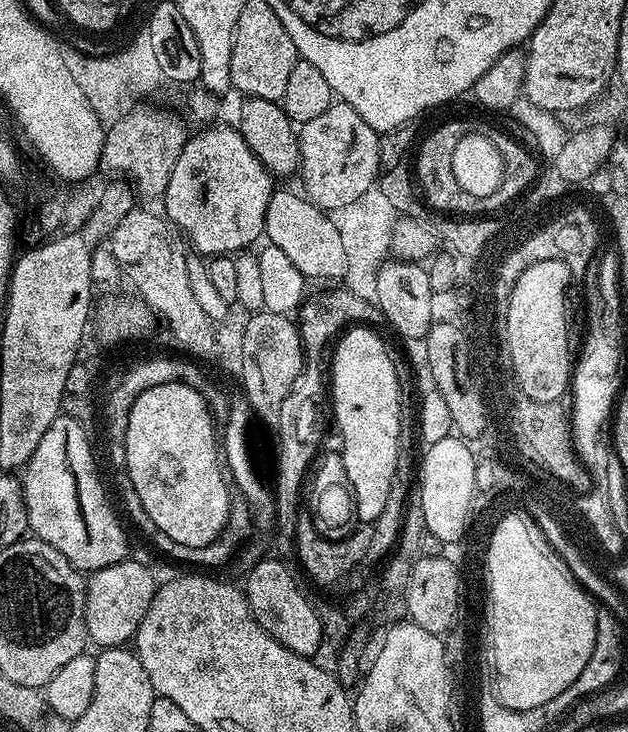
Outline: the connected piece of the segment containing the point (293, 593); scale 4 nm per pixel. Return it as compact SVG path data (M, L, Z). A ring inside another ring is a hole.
M261 558L252 568L247 569L246 576L248 605L258 626L262 626L262 630L266 630L266 634L273 636L279 644L294 650L294 654L315 657L320 645L326 640L323 628L316 613L315 603L308 601L307 594L296 585L291 570L280 560Z

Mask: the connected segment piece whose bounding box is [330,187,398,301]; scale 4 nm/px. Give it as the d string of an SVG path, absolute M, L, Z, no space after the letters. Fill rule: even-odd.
M375 187L366 190L354 202L346 202L346 206L331 209L330 215L338 234L342 236L348 253L348 268L342 278L344 286L360 298L375 301L377 296L377 269L383 261L382 257L391 249L392 225L397 223L397 213L387 205L386 193Z

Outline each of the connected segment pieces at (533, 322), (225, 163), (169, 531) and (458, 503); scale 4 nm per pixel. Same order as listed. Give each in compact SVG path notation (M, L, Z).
M546 260L534 262L514 282L506 314L513 374L522 391L536 402L554 402L570 388L574 360L568 357L568 306L560 302L560 288L570 281L566 262Z
M219 124L201 127L197 136L196 133L189 135L182 146L182 154L178 154L178 162L174 162L174 170L170 170L170 182L162 197L163 215L183 233L186 240L188 235L187 243L192 243L197 248L193 249L204 258L239 254L251 249L251 244L264 236L266 206L274 191L272 173L256 157L254 150L246 146L246 138L242 138L239 127L227 128Z
M175 380L155 384L138 394L128 415L122 463L125 464L123 467L133 489L138 492L138 498L141 499L146 514L150 516L150 521L174 542L194 548L206 546L215 540L226 525L230 484L222 467L218 428L213 421L208 401L190 383Z
M450 435L427 445L428 453L420 464L418 500L422 504L429 533L440 538L444 546L449 545L452 536L460 536L460 528L465 528L471 514L472 496L476 493L473 449L463 443L467 444L463 439Z

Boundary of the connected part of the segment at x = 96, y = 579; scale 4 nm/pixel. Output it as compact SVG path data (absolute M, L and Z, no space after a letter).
M131 558L91 573L87 577L84 594L84 617L89 641L93 645L100 644L101 649L127 645L135 637L142 618L146 618L146 610L150 610L157 587L158 580L152 577L151 570Z

